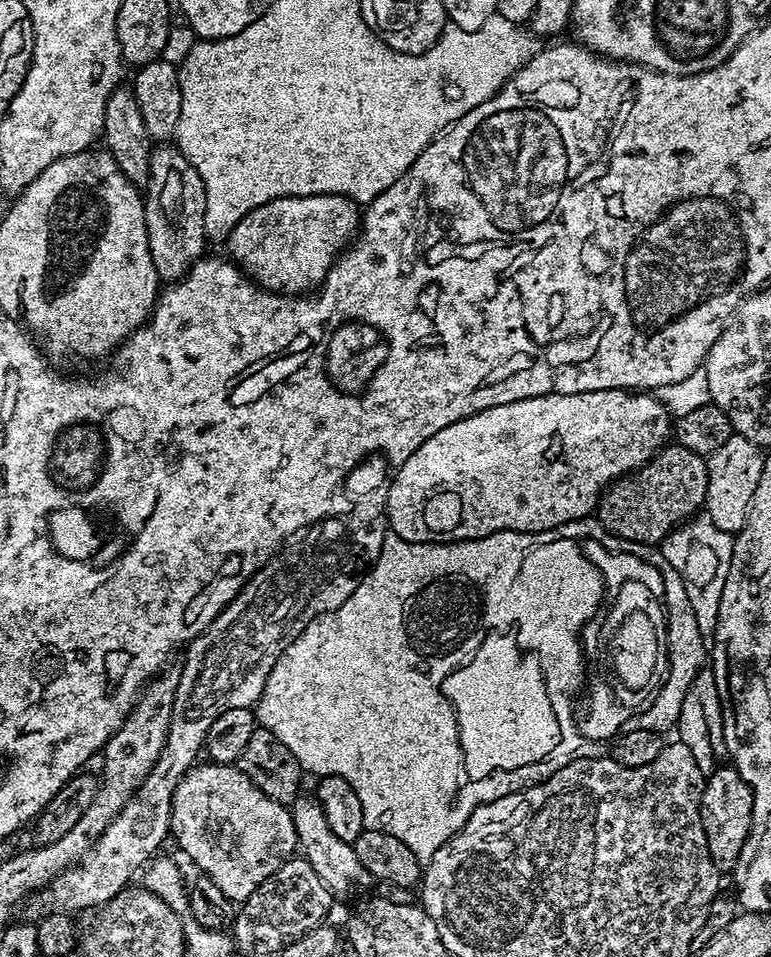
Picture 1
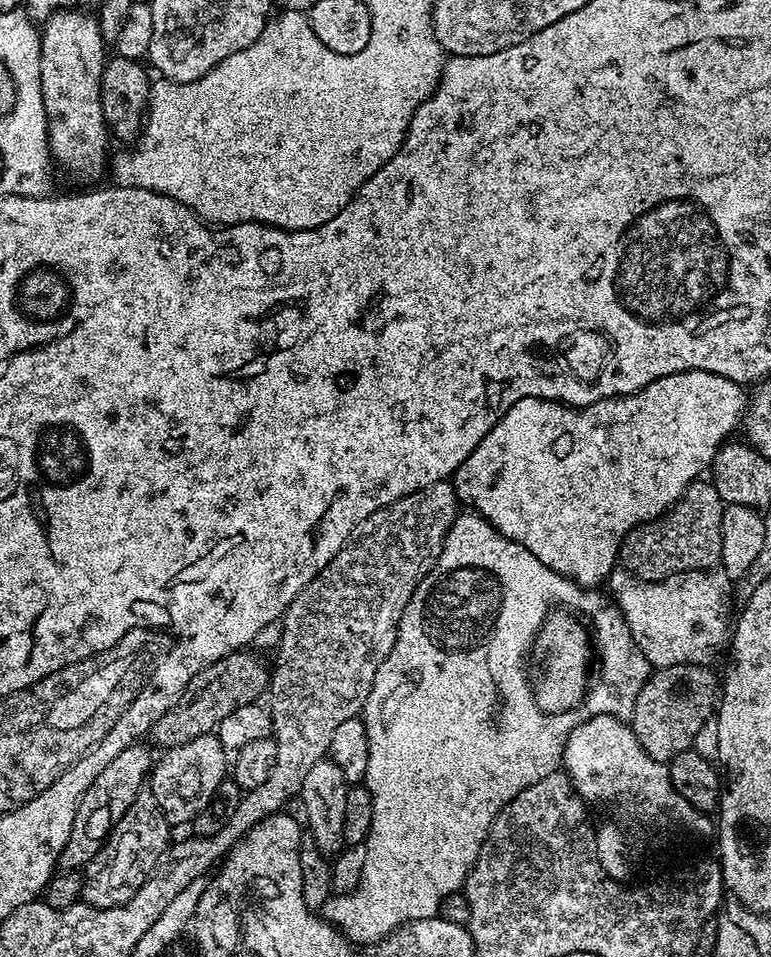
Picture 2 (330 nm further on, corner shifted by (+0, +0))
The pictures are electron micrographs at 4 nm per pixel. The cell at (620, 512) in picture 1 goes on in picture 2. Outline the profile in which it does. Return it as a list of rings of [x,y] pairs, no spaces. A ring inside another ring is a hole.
[[[704,478],[696,480],[684,491],[680,501],[673,504],[663,516],[629,532],[620,547],[623,567],[632,575],[649,582],[717,567],[721,563],[722,514],[725,507],[715,483]]]

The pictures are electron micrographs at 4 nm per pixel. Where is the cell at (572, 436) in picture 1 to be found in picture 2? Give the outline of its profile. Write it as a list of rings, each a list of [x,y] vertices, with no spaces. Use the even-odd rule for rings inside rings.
[[[690,370],[670,374],[666,378],[658,378],[650,382],[638,392],[629,396],[608,396],[585,408],[565,406],[554,400],[542,398],[522,398],[522,402],[514,402],[506,414],[493,428],[478,442],[478,446],[466,458],[463,466],[451,477],[450,482],[456,488],[456,498],[461,505],[467,506],[476,515],[482,517],[486,523],[496,528],[506,538],[520,543],[530,553],[536,555],[551,571],[561,574],[569,581],[584,584],[585,589],[592,590],[603,585],[612,575],[620,560],[620,547],[624,544],[629,532],[633,528],[646,524],[650,520],[657,520],[663,516],[673,504],[680,501],[684,491],[696,480],[705,475],[706,469],[716,457],[716,452],[729,439],[728,436],[743,421],[746,415],[746,392],[739,384],[730,378],[722,378],[716,372],[704,370]]]

